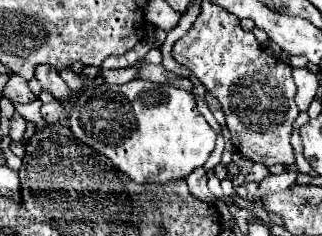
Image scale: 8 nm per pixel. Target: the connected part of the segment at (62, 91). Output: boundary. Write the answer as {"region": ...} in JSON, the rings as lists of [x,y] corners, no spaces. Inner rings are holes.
{"region":[[[38,64],[36,66],[36,78],[38,78],[38,82],[42,84],[44,90],[48,90],[48,92],[52,92],[56,96],[56,100],[66,100],[66,96],[70,94],[70,88],[60,78],[60,72],[54,70],[54,66]]]}

